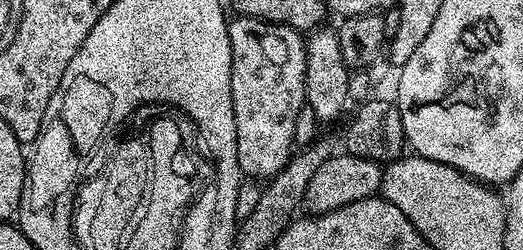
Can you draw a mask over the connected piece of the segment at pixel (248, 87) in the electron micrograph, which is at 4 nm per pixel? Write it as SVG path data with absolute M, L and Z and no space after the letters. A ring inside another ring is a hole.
M229 19L231 37L231 105L235 109L235 149L237 170L253 181L268 181L279 174L295 153L295 117L306 106L305 48L302 32L282 23L265 23L261 19Z

